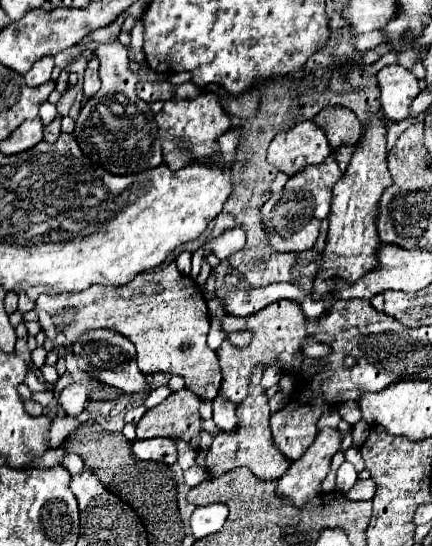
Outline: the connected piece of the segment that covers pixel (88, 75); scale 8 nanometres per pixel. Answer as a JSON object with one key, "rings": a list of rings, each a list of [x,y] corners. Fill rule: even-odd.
{"rings":[[[92,55],[92,59],[88,61],[88,67],[86,67],[86,73],[84,73],[84,95],[86,97],[92,97],[100,89],[98,67],[100,67],[100,63],[98,63],[96,55]]]}

